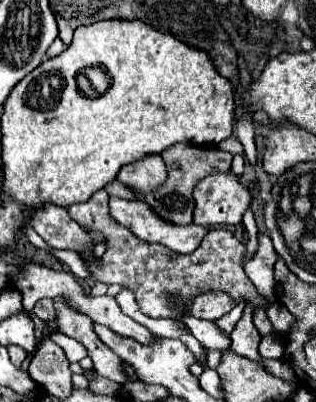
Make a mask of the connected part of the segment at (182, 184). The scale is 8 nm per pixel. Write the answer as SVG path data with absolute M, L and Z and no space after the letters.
M176 143L168 149L164 149L162 153L164 163L166 163L166 171L168 177L166 181L152 193L154 199L138 199L138 195L122 195L122 183L118 179L114 179L112 183L108 183L108 187L104 187L104 191L110 197L122 197L122 199L136 199L136 201L144 201L152 207L152 211L162 217L168 223L176 223L176 225L190 225L192 223L192 213L194 213L194 197L192 191L198 185L198 181L202 181L204 177L212 175L212 173L226 173L232 167L232 155L216 149L216 147L194 147L188 143Z

